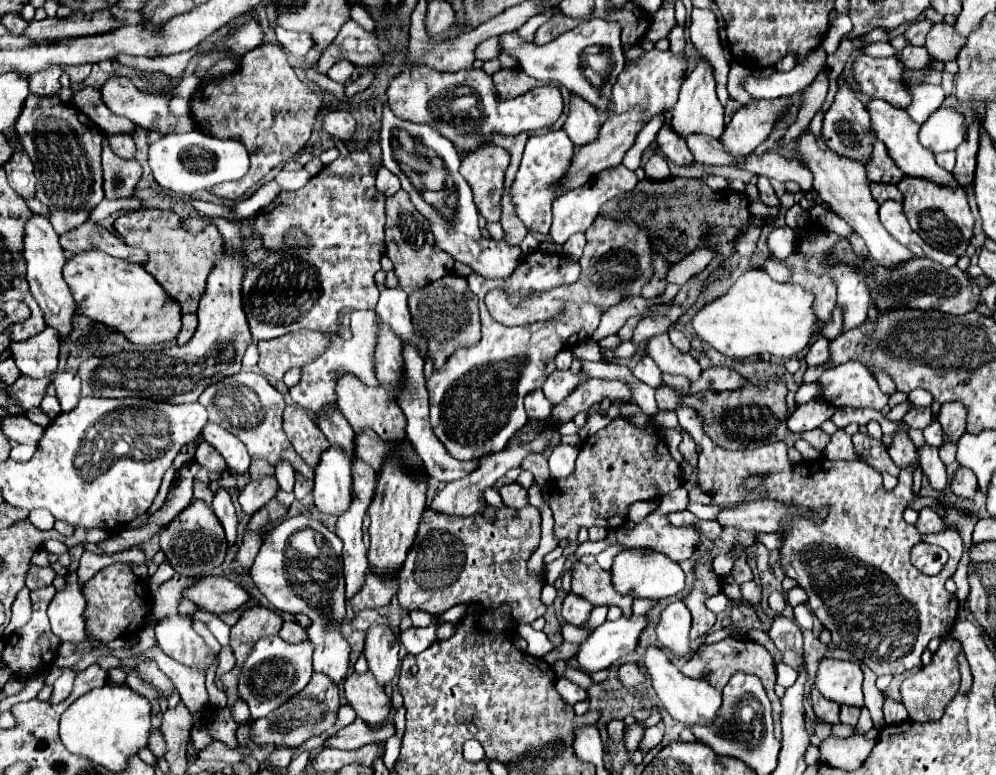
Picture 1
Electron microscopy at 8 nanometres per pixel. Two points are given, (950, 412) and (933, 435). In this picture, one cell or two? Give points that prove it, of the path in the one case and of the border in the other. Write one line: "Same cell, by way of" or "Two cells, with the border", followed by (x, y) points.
Two cells, with the border (936, 418), (937, 421), (939, 421), (939, 423), (941, 424), (943, 430), (944, 443)

